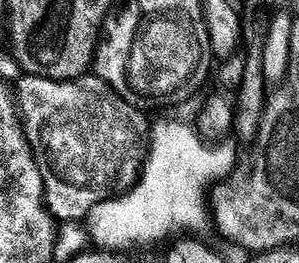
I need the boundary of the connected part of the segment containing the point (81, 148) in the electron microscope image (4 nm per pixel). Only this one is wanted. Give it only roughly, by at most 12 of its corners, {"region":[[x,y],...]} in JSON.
{"region":[[23,76],[16,101],[59,223],[138,182],[129,101]]}

